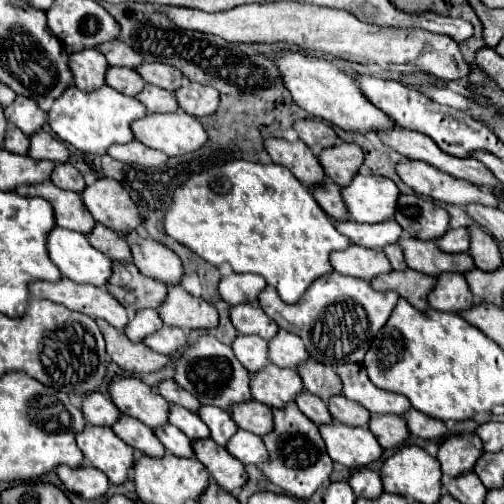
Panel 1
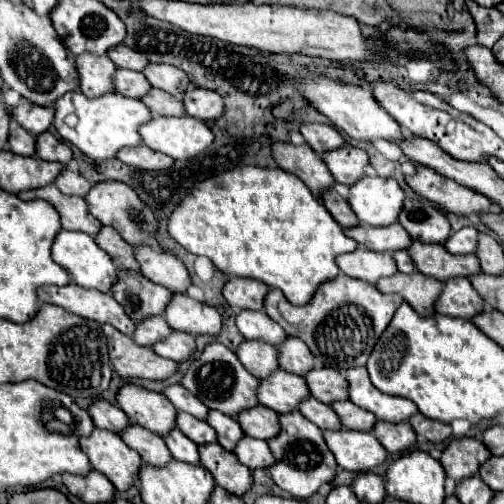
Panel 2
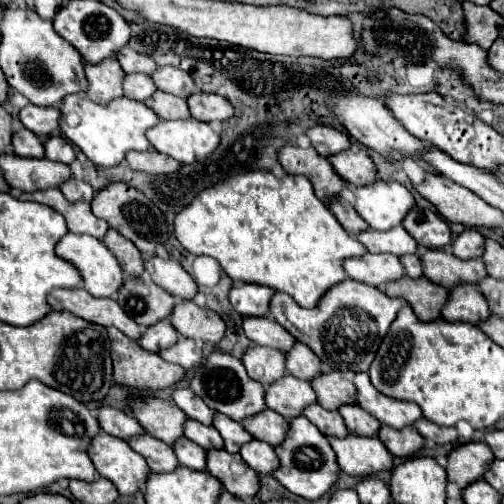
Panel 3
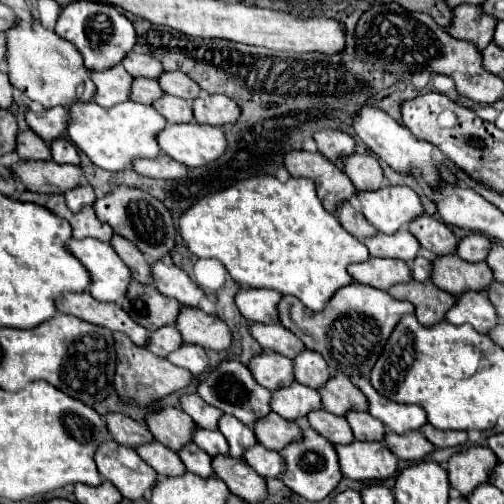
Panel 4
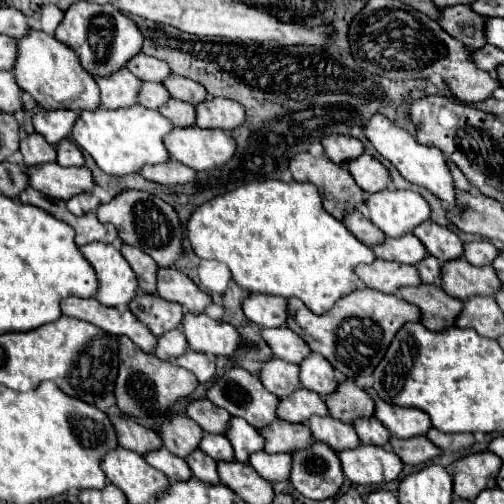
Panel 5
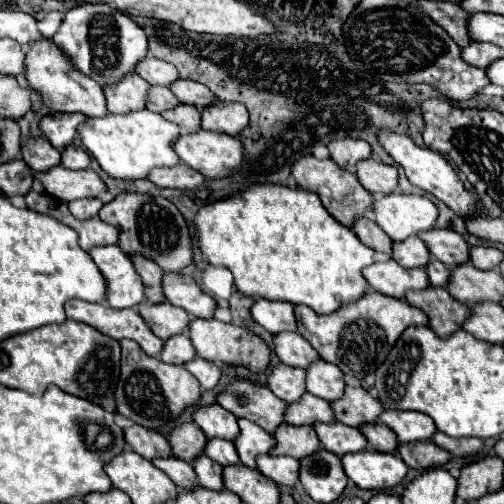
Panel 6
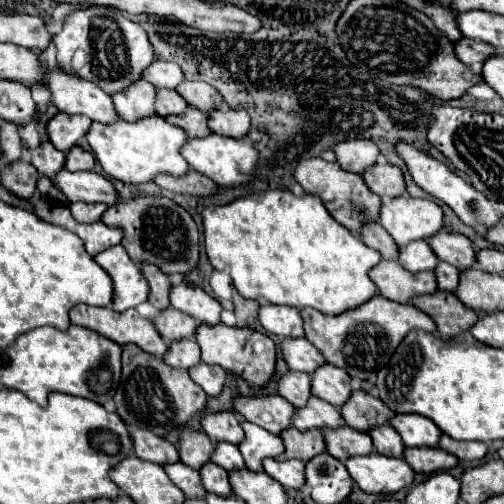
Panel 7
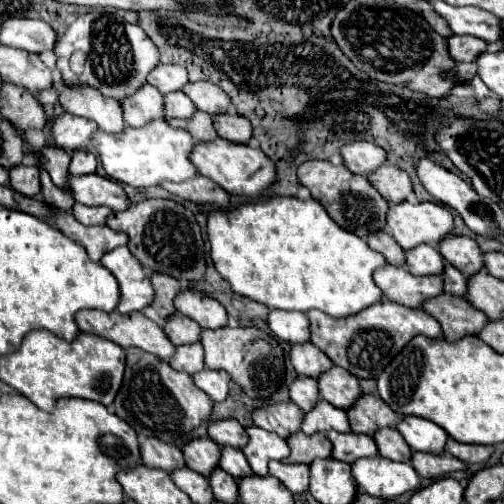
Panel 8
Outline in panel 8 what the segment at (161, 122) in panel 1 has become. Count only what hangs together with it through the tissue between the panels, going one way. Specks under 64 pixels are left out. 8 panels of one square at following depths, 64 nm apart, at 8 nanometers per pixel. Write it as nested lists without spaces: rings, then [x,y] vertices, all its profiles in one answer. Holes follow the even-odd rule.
[[[216,138],[210,142],[196,142],[190,160],[196,166],[198,174],[214,180],[228,194],[244,194],[248,198],[256,198],[276,180],[276,168],[272,160],[260,148],[254,148],[250,144],[236,144],[224,138]]]

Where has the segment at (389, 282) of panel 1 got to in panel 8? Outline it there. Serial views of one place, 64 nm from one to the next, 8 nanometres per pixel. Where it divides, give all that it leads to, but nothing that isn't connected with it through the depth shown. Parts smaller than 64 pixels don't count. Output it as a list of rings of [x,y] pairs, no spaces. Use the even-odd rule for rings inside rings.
[[[446,292],[428,298],[422,308],[440,322],[442,336],[448,342],[456,342],[468,334],[476,334],[488,322],[484,312],[470,306],[464,298]]]

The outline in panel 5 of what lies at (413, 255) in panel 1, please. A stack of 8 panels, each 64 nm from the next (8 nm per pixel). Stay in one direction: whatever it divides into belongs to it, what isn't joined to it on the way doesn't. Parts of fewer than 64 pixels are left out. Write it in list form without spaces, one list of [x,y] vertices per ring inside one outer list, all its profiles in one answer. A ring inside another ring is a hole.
[[[464,258],[442,264],[440,282],[444,292],[460,300],[474,294],[494,296],[502,286],[492,266],[472,266]]]

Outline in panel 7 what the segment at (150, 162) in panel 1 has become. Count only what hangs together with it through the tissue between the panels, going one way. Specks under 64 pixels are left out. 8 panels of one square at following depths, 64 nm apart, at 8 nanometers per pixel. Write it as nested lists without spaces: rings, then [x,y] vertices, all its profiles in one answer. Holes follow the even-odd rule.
[[[186,172],[184,176],[156,176],[154,180],[160,188],[166,188],[166,190],[172,190],[172,192],[180,192],[180,194],[196,194],[196,196],[202,196],[202,194],[214,194],[216,192],[216,184],[206,178],[204,174],[200,172]]]

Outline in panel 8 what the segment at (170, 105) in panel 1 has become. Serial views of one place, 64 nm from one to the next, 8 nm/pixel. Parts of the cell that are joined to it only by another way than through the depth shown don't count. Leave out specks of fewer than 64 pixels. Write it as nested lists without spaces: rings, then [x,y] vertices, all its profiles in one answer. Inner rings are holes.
[[[196,112],[196,116],[190,116],[188,120],[168,120],[170,126],[174,128],[184,128],[192,134],[194,140],[198,142],[206,142],[206,140],[214,140],[218,134],[214,130],[214,124],[212,124],[212,116],[206,114],[206,112]]]

